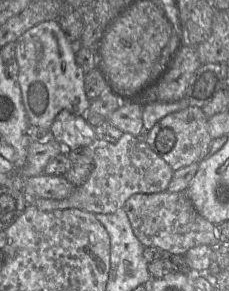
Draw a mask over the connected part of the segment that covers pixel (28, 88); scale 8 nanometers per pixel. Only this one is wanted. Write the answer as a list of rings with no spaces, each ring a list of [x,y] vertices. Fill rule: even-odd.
[[[58,20],[36,24],[24,32],[16,43],[17,81],[30,125],[50,130],[56,116],[64,109],[85,117],[91,103],[85,92],[86,73],[77,64],[76,54]]]

